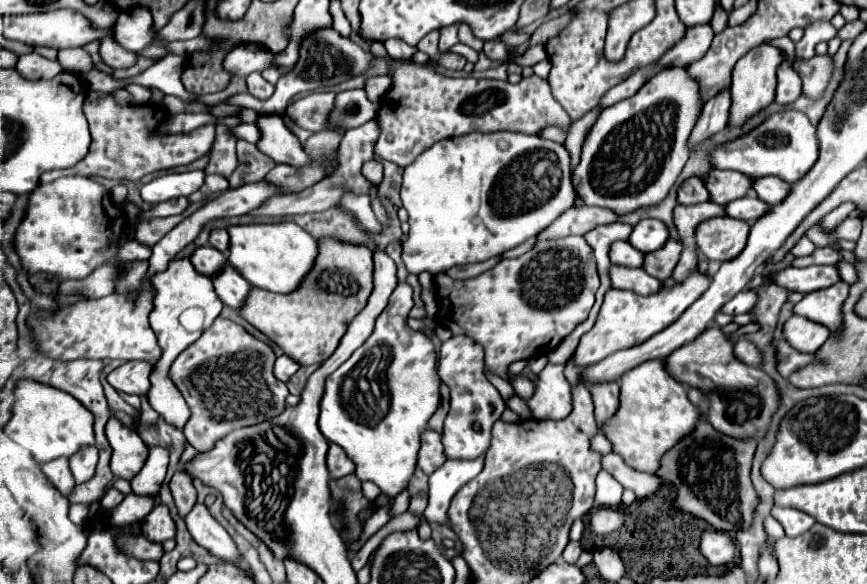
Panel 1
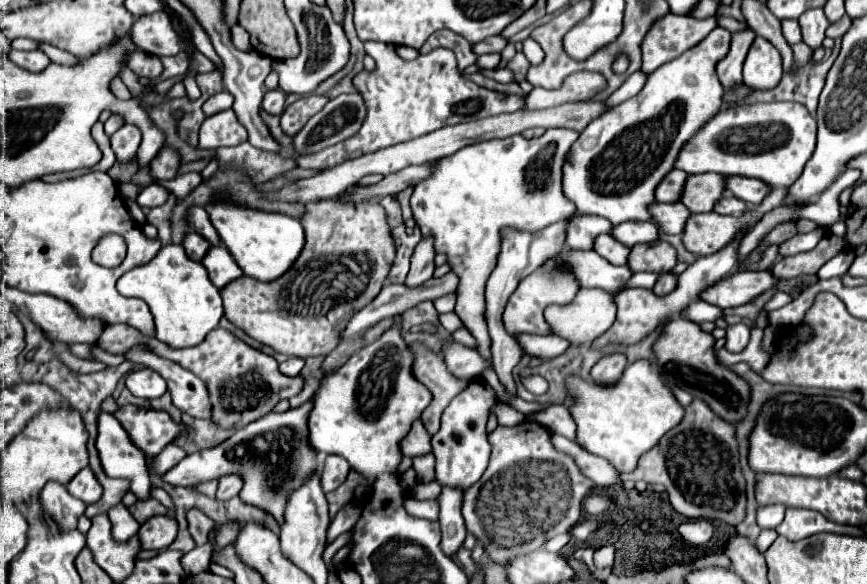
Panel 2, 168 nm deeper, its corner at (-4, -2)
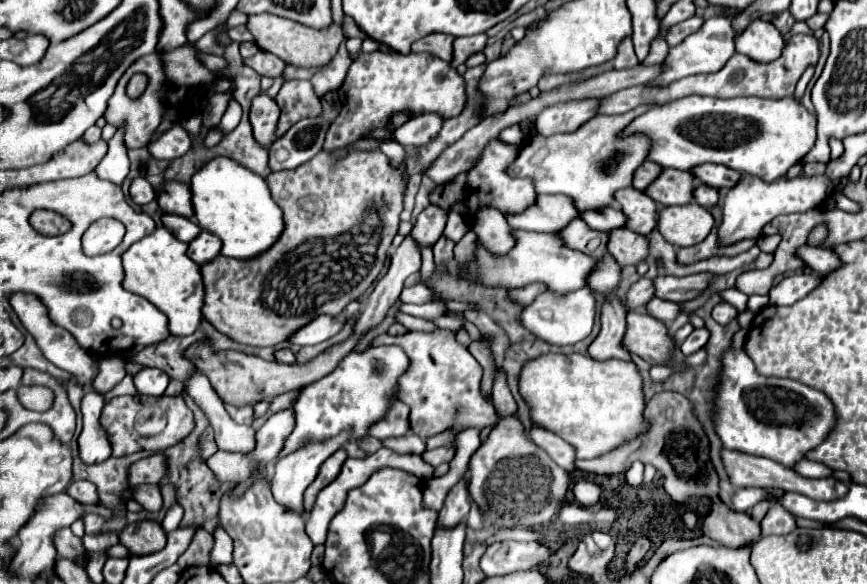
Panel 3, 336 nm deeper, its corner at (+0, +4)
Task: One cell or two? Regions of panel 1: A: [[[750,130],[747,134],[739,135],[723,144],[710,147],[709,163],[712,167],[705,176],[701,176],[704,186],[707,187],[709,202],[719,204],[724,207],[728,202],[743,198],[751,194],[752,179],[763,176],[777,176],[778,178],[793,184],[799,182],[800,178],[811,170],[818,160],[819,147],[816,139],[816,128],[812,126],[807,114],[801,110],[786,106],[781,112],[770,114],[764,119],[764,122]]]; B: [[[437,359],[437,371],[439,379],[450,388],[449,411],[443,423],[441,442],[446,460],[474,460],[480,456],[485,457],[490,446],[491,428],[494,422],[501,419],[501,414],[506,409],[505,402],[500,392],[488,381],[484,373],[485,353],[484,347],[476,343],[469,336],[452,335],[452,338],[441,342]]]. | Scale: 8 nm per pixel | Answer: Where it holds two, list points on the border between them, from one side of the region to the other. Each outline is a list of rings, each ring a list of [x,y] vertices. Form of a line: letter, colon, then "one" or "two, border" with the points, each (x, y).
A: two, border (712, 168), (734, 169), (752, 178)
B: one

